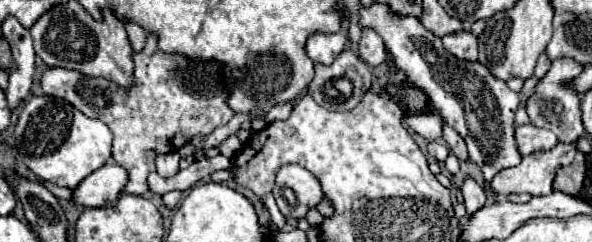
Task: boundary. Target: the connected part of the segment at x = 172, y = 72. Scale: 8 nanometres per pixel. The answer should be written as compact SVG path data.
M148 34L140 52L132 54L132 86L122 88L106 78L92 78L78 70L50 68L42 76L42 90L48 96L70 102L88 118L102 120L114 134L112 158L126 168L128 194L148 192L146 178L156 170L154 160L160 154L180 150L192 138L206 138L218 126L228 124L236 114L228 104L228 88L222 76L222 64L216 60L190 60L184 54L166 54L158 48L158 36Z

